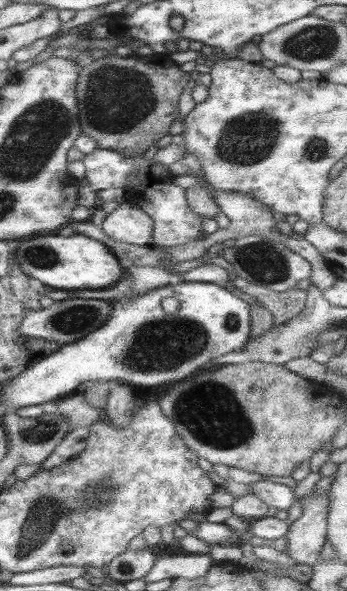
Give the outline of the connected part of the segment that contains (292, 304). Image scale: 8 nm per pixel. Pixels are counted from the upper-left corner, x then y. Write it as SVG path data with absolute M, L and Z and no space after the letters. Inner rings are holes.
M232 277L232 284L234 289L252 297L259 306L270 312L273 326L282 326L288 318L300 314L306 302L307 292L296 288L283 292L272 292L263 285L250 284L238 277Z

